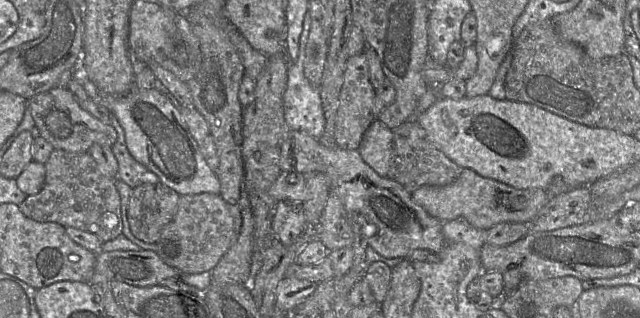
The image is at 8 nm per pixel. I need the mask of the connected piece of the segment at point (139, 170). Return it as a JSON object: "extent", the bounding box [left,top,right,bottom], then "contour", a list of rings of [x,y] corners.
{"extent":[110,115,160,189],"contour":[[[111,115],[110,124],[117,131],[117,139],[112,146],[112,151],[118,161],[118,179],[133,189],[142,184],[160,183],[160,179],[155,173],[130,154],[126,145],[124,129],[114,115]]]}

